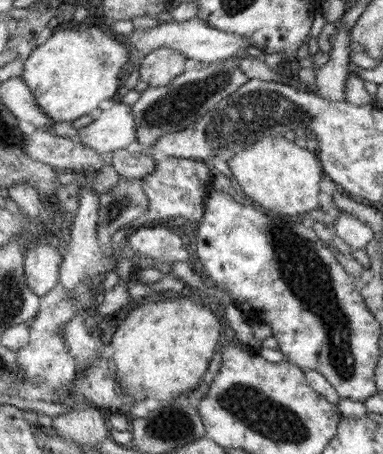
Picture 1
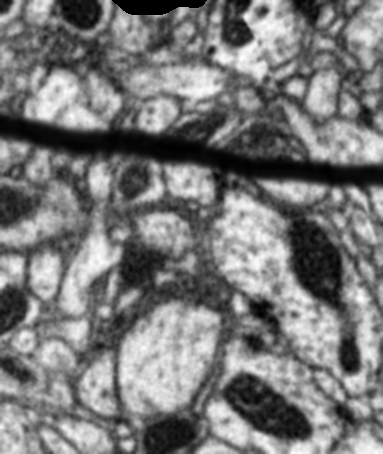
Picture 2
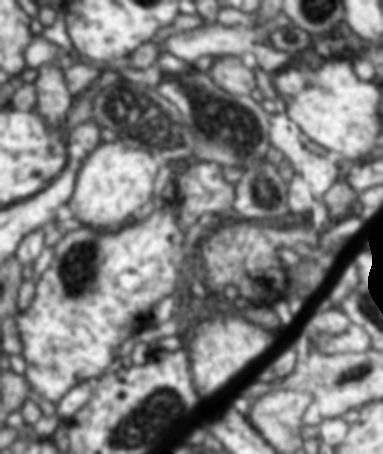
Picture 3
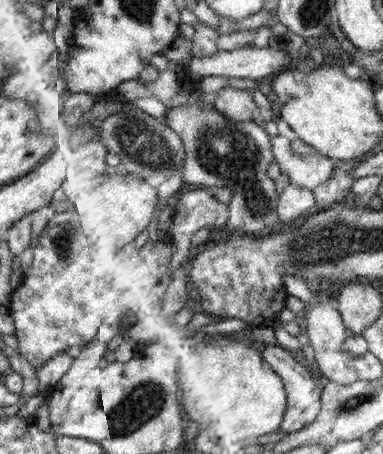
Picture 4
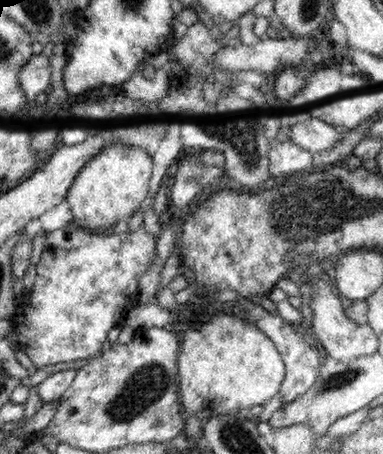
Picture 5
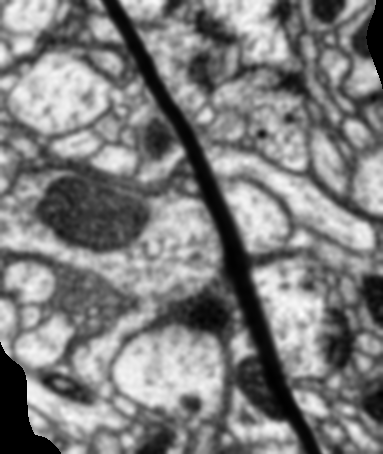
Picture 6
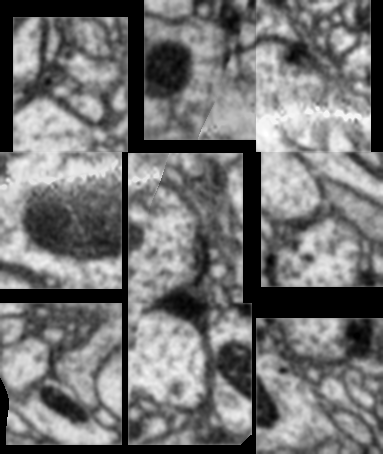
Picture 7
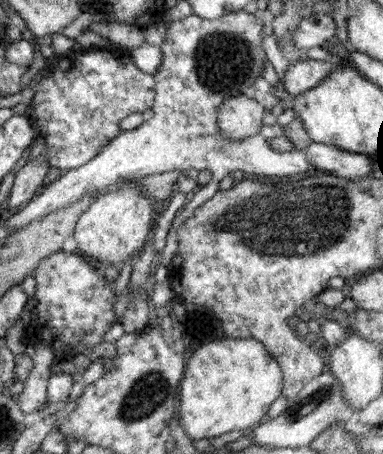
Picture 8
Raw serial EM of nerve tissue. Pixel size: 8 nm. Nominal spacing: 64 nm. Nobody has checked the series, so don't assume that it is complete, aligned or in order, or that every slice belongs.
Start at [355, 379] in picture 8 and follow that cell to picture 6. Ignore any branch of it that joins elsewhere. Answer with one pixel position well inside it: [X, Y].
[41, 348]

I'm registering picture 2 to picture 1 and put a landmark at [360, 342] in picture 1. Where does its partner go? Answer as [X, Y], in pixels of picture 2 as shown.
[369, 337]

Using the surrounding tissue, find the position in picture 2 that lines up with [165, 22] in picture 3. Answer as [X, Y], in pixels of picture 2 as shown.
[222, 59]

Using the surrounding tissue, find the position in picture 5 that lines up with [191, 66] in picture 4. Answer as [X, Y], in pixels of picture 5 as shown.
[188, 65]

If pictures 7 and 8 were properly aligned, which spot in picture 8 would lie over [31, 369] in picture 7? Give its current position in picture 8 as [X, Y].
[348, 363]

